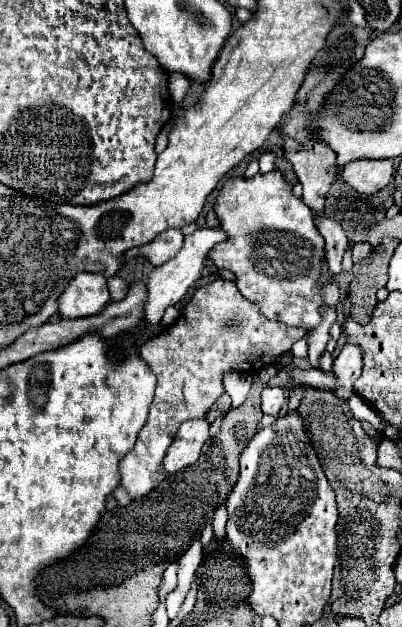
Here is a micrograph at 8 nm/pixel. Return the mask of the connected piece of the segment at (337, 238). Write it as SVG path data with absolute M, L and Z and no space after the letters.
M321 216L317 222L317 230L325 240L325 256L329 260L329 272L333 276L341 274L341 258L349 246L349 240L345 236L345 232L341 230L341 226L333 220L329 220L327 216Z

